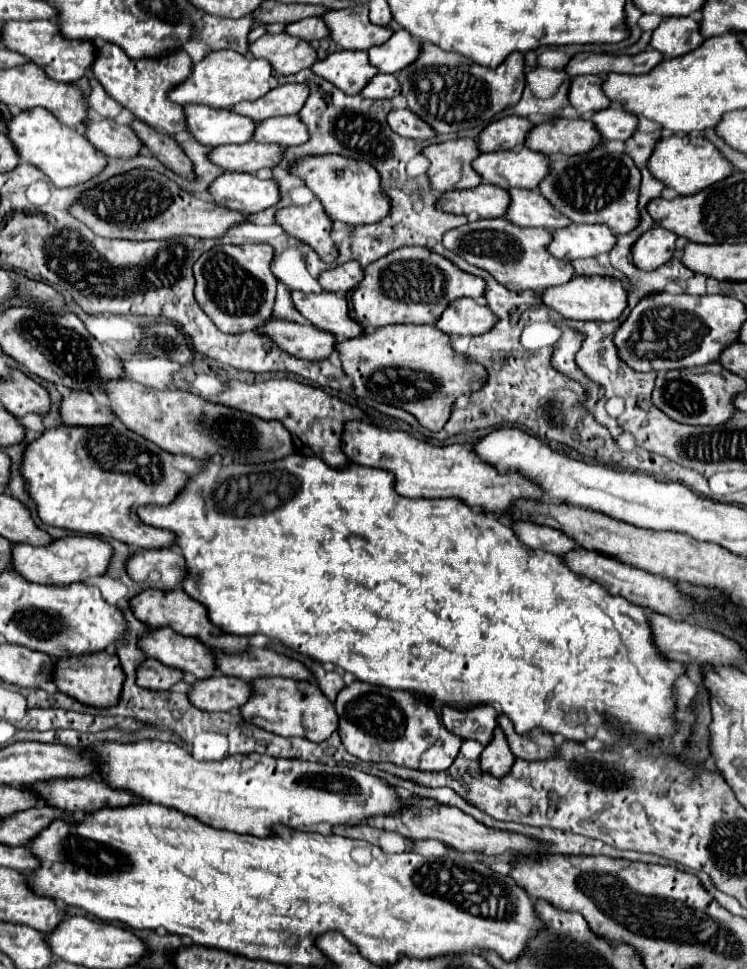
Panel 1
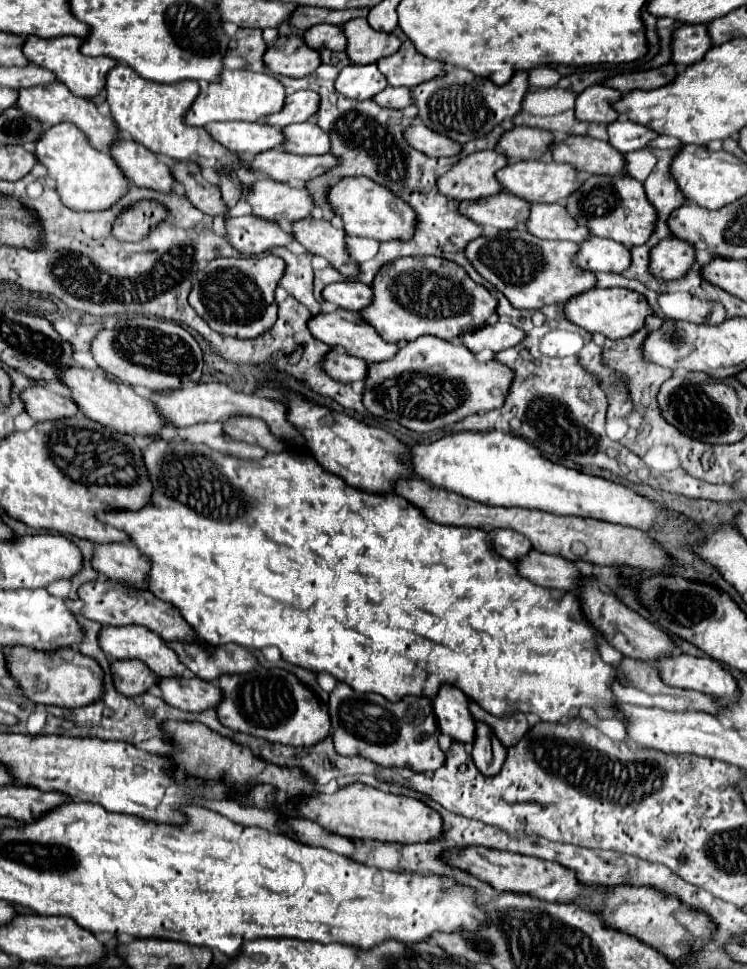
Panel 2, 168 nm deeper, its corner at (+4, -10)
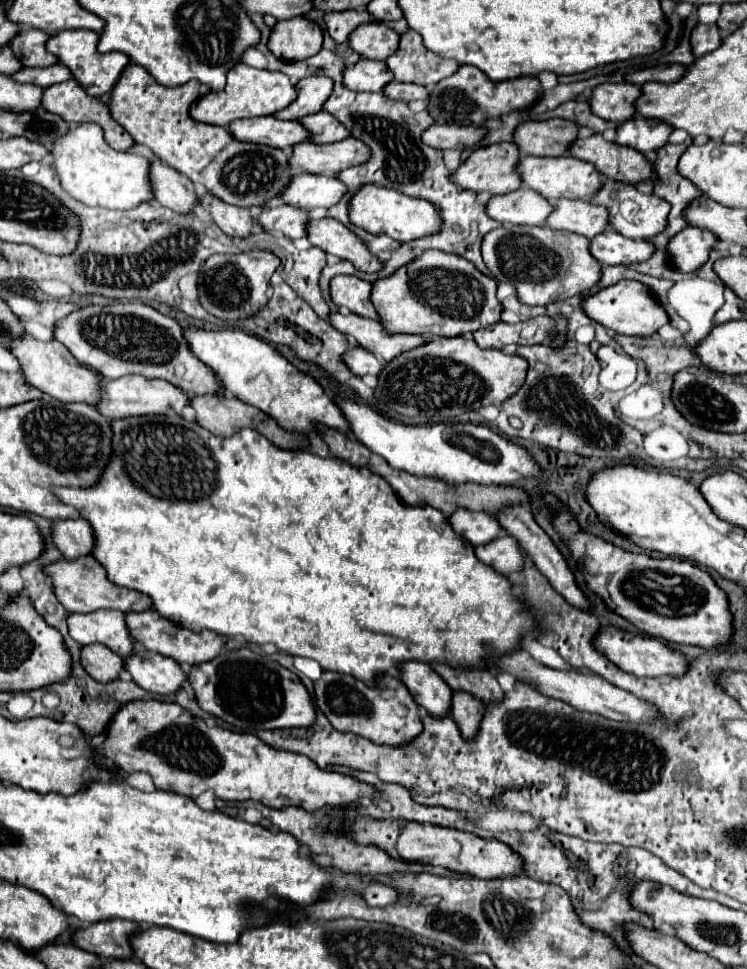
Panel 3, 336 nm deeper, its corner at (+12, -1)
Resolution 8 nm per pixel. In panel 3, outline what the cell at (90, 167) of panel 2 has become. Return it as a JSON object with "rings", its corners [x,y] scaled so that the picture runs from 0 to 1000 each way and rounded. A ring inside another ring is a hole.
{"rings":[[[98,128],[95,134],[84,140],[76,142],[71,153],[71,173],[82,184],[82,192],[106,208],[116,213],[135,213],[135,215],[149,215],[149,217],[175,217],[191,208],[207,208],[205,196],[199,190],[199,171],[202,167],[194,161],[178,159],[178,157],[157,157],[151,155],[138,140],[138,134],[130,128]]]}

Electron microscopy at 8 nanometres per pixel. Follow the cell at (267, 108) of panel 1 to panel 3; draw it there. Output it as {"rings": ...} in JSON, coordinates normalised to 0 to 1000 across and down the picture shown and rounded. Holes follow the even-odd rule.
{"rings":[[[438,78],[406,80],[398,87],[400,101],[390,109],[384,109],[382,114],[371,116],[368,122],[403,124],[406,120],[424,118],[427,114],[432,114],[432,105],[438,105],[438,101],[443,99],[443,93],[446,93],[446,85]]]}

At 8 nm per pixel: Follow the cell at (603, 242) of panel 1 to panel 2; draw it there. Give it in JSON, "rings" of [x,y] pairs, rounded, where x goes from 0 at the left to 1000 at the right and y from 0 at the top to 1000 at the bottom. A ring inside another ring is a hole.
{"rings":[[[786,245],[775,251],[775,259],[767,263],[767,271],[783,280],[818,280],[831,282],[842,276],[845,263],[842,257],[821,247]]]}

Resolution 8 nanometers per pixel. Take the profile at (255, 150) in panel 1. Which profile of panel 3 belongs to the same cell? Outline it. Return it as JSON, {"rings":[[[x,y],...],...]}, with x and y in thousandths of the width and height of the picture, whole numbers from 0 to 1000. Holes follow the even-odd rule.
{"rings":[[[462,142],[446,149],[419,149],[406,147],[390,153],[390,173],[403,173],[416,180],[438,180],[451,182],[456,175],[481,171],[497,163],[497,155],[491,155],[489,147],[478,142]]]}

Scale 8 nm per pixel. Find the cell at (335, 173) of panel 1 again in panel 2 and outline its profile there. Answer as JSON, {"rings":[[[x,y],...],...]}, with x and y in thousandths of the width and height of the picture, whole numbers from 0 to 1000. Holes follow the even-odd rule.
{"rings":[[[459,183],[438,199],[438,207],[446,214],[446,220],[456,224],[459,236],[465,243],[494,245],[502,249],[521,247],[548,247],[556,236],[553,216],[529,203],[518,193],[491,185],[491,183]]]}

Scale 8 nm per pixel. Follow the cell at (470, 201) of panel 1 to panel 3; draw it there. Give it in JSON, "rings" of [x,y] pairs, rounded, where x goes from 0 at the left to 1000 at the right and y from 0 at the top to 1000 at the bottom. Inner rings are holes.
{"rings":[[[703,192],[673,202],[660,202],[652,208],[652,221],[673,231],[684,229],[684,231],[724,233],[730,231],[738,217],[740,217],[738,208],[732,208],[724,200]]]}

